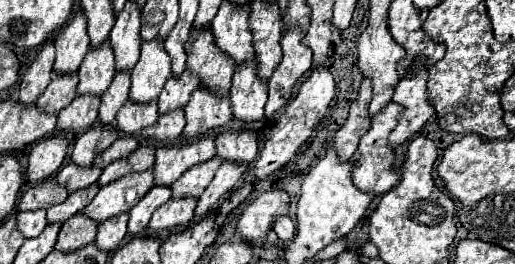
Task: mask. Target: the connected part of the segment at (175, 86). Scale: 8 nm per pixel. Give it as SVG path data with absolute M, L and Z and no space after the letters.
M185 71L181 79L169 77L169 83L165 83L165 89L159 95L159 115L171 113L175 109L183 109L189 103L191 93L195 89L197 89L197 79L193 79L189 71Z

